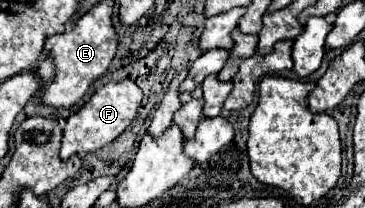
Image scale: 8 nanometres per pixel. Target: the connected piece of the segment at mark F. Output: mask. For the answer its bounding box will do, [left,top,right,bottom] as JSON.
[61,79,143,159]

